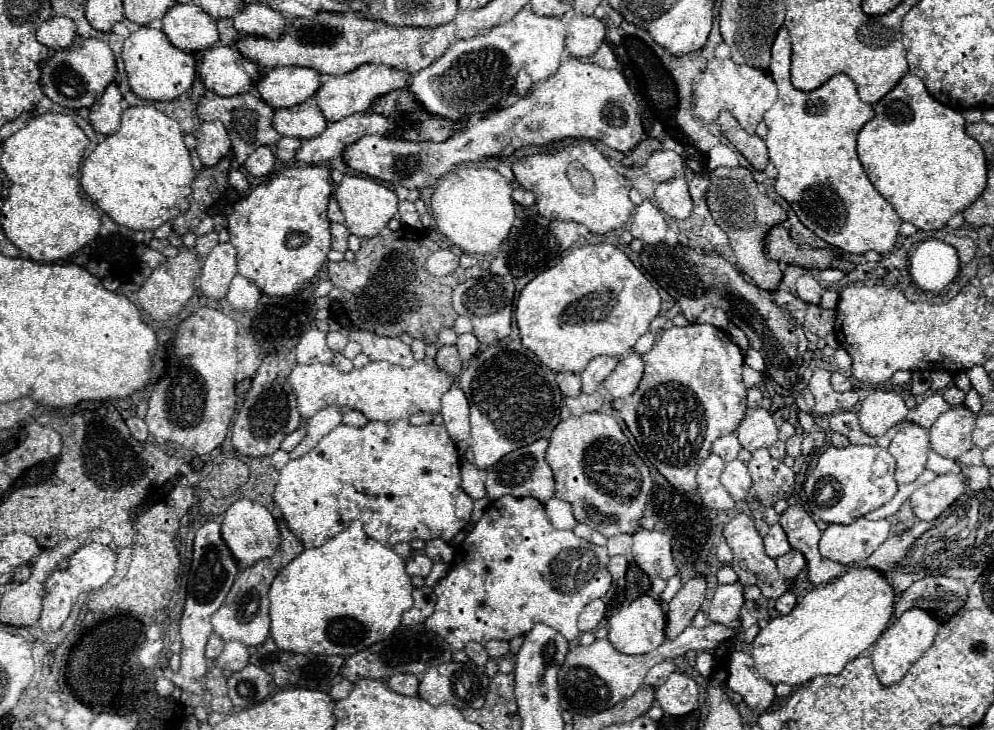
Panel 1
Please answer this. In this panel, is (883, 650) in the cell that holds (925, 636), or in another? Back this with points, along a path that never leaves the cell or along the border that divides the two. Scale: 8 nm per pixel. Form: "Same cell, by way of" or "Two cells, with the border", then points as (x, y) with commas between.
Same cell, by way of (883, 661)

